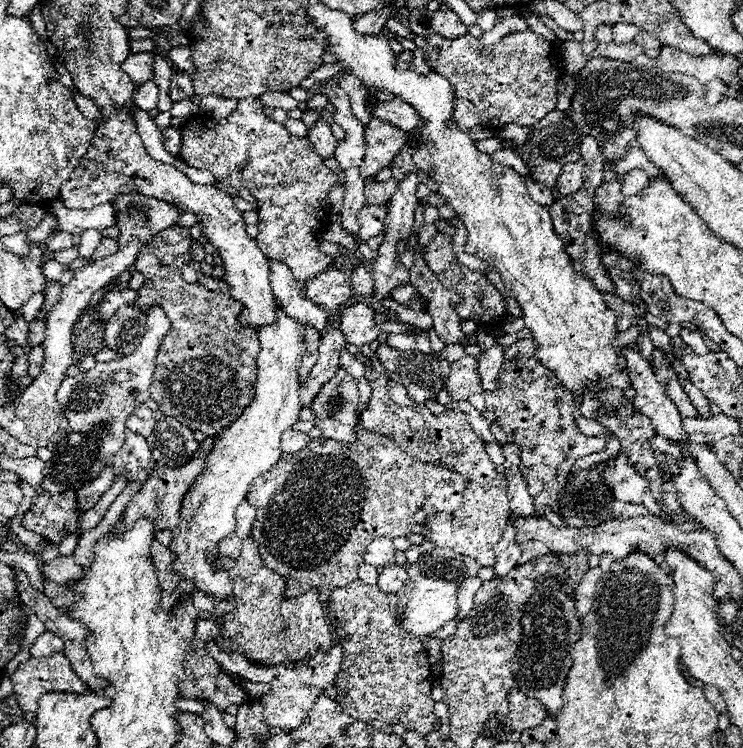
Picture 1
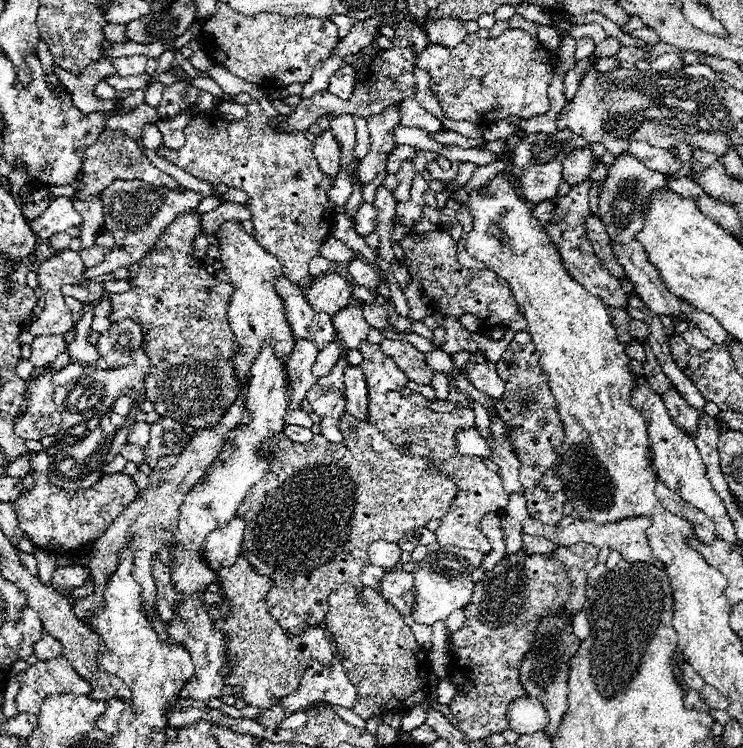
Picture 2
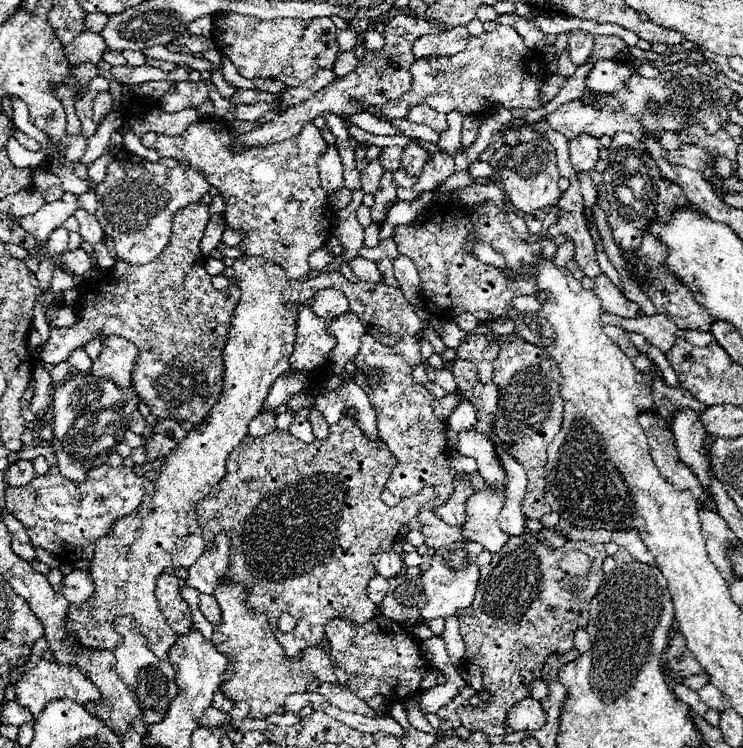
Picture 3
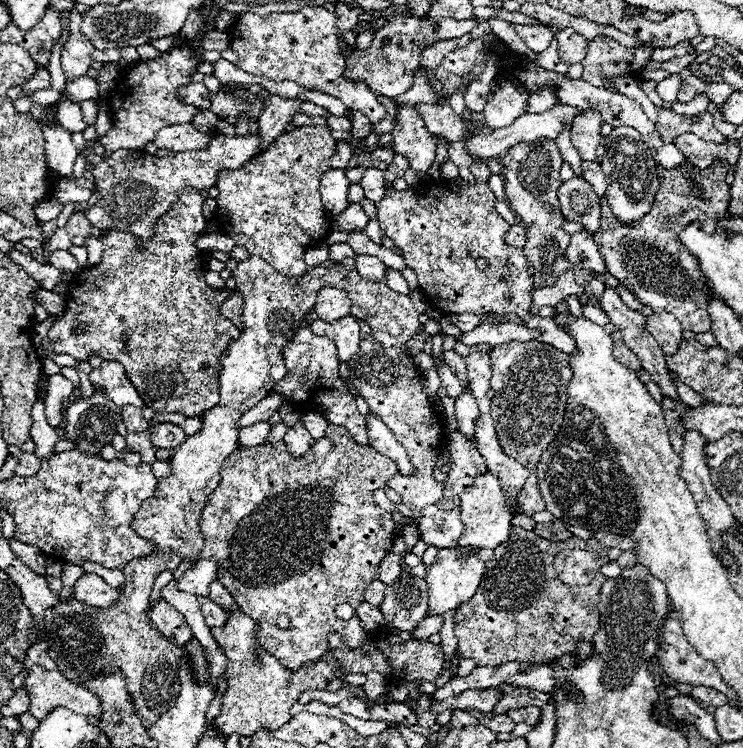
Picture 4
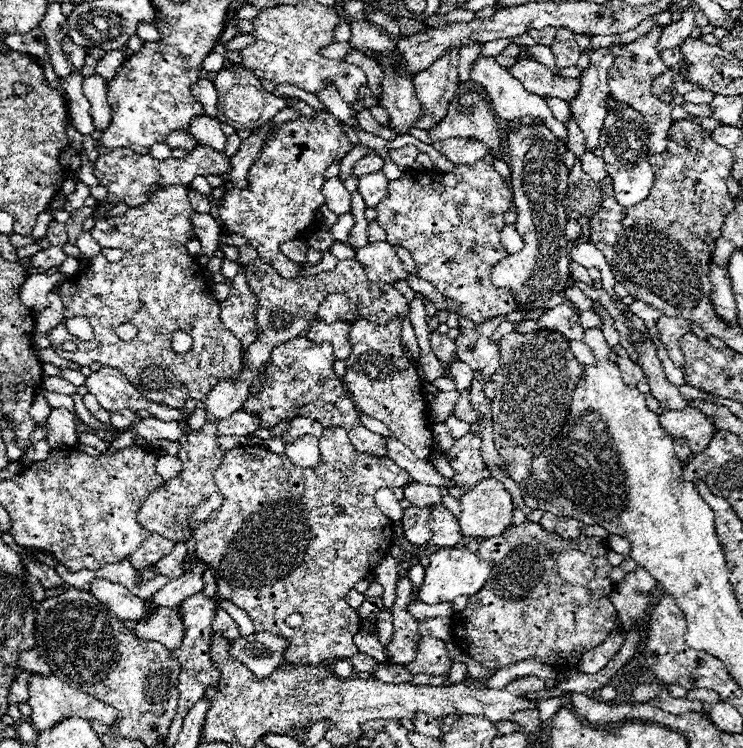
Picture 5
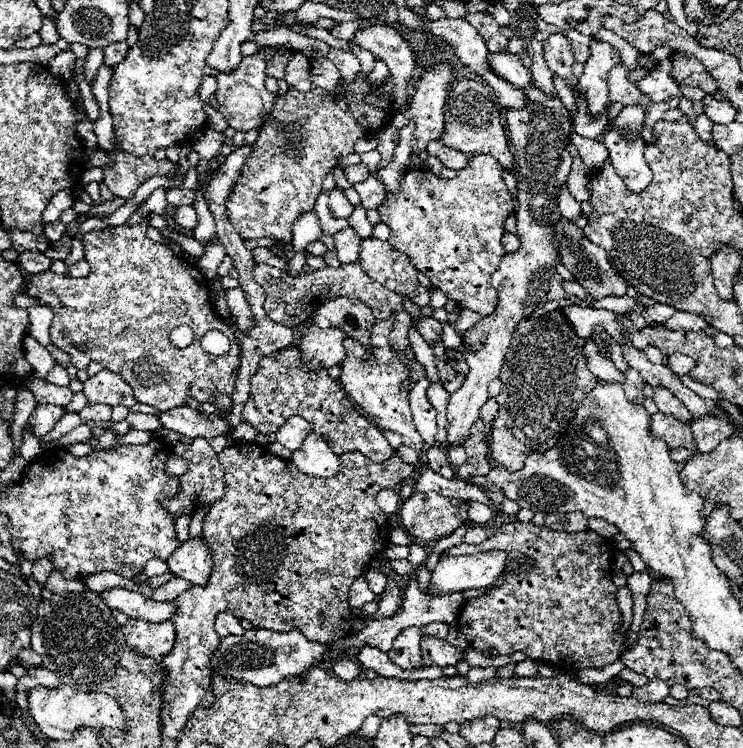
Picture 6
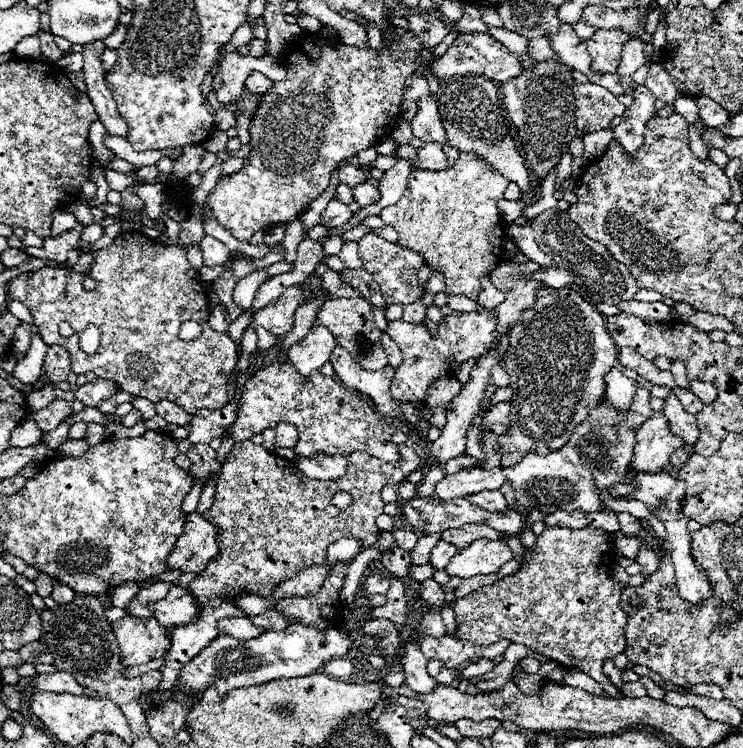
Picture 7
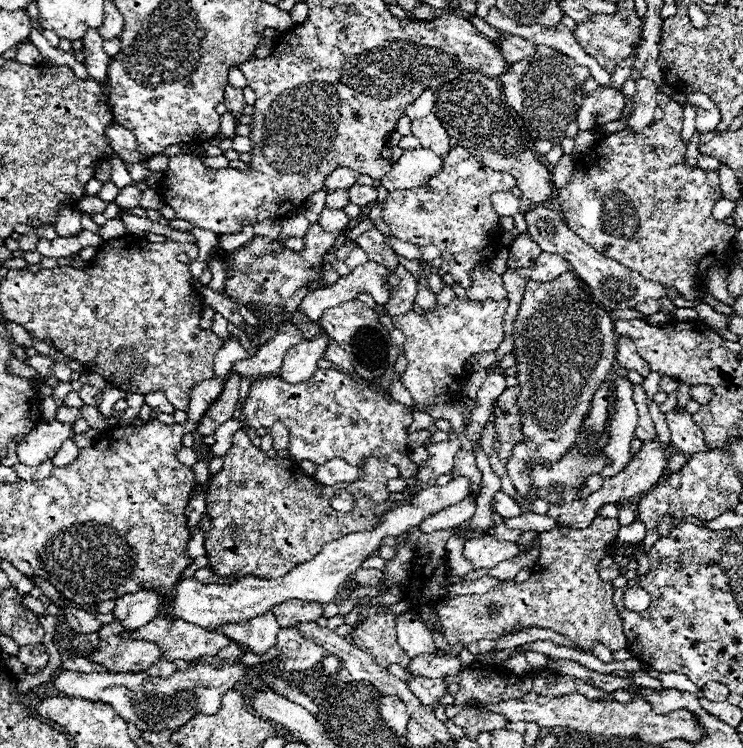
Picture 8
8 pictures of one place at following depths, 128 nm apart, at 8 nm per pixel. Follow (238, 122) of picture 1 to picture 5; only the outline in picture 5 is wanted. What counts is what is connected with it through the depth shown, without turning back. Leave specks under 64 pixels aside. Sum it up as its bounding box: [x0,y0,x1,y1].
[166,110,352,278]

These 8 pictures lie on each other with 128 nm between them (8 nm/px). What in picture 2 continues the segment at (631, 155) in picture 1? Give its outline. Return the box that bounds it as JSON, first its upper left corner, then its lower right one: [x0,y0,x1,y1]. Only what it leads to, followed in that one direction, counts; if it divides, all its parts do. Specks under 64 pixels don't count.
[630,142,682,174]

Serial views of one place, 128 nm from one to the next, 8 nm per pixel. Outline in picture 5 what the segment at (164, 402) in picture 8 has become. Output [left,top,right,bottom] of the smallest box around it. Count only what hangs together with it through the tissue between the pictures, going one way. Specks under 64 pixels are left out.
[184,408,260,436]

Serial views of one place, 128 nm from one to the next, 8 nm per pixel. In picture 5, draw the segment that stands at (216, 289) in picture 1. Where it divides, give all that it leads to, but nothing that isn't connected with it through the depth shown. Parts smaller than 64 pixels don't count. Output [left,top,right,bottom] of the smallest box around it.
[48,186,242,408]

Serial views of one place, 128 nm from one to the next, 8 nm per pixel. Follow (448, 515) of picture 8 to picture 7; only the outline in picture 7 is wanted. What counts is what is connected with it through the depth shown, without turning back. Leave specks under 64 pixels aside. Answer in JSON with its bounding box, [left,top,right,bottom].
[394,530,418,550]

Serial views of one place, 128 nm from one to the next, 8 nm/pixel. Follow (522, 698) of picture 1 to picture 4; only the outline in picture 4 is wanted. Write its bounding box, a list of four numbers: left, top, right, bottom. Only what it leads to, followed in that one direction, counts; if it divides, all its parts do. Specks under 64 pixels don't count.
[508,706,540,726]

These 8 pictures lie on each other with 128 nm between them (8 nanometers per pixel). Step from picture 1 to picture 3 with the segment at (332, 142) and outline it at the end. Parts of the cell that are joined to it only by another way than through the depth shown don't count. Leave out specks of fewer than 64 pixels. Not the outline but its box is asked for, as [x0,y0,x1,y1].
[318,146,344,194]

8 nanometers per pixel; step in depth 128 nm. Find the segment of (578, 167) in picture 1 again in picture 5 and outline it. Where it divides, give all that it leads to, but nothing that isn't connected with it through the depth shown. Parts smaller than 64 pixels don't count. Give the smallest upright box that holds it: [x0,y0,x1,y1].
[572,48,614,146]

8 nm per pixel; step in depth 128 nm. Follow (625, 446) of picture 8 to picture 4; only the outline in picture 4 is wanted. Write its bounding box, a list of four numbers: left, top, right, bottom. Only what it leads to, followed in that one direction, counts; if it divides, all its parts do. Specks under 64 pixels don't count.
[376,162,576,354]

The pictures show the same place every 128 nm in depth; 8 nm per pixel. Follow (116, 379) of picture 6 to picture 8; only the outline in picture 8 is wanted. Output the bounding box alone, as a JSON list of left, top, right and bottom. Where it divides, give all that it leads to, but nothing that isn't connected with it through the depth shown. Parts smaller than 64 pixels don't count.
[80,384,102,406]

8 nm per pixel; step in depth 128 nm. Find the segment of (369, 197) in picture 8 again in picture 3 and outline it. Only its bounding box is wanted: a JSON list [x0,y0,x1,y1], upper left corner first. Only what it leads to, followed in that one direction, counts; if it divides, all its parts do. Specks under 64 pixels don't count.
[360,158,384,194]

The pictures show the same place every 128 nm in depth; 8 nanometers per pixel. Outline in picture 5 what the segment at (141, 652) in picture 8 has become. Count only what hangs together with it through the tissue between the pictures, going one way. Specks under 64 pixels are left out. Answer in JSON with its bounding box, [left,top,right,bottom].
[134,608,184,650]

